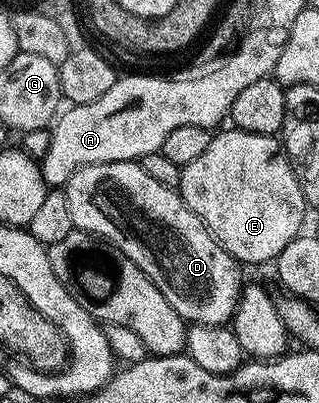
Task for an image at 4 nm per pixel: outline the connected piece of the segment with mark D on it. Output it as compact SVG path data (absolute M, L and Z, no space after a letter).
M137 161L85 165L69 177L65 190L74 228L108 241L127 255L188 324L224 325L232 320L245 285L245 279L241 277L242 266L187 207L178 190L163 186Z

